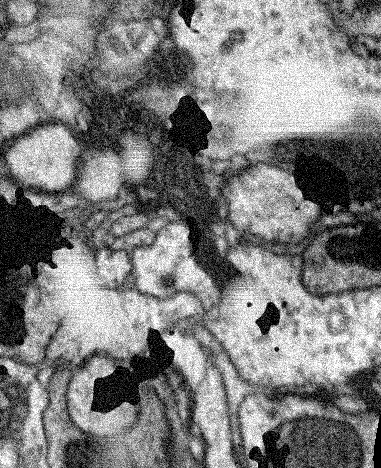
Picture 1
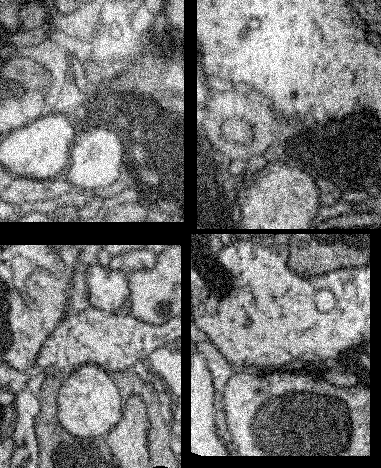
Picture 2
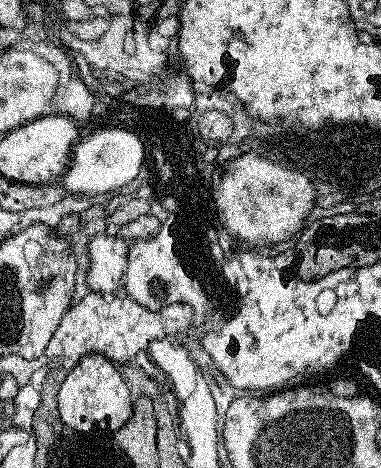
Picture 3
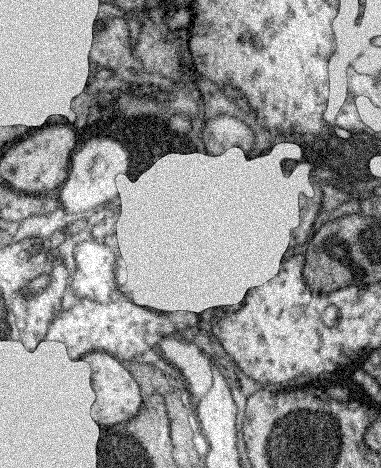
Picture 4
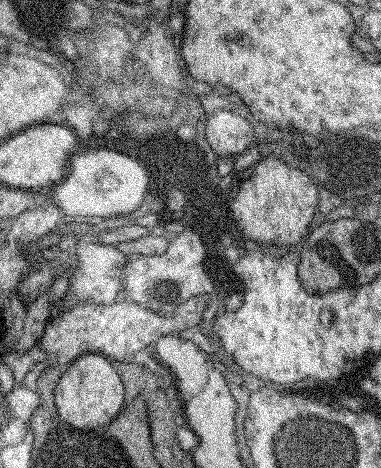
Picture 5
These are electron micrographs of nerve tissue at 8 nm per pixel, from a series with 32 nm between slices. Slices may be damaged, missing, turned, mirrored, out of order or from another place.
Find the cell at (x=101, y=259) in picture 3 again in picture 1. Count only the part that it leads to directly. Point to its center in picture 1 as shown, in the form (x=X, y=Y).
(x=113, y=268)

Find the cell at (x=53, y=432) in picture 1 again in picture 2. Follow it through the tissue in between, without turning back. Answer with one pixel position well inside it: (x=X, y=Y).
(x=51, y=434)

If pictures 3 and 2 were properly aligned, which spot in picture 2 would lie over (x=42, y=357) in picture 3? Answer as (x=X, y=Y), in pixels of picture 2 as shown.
(x=36, y=366)

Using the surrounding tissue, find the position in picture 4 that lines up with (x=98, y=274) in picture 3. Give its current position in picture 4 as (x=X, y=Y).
(x=91, y=278)

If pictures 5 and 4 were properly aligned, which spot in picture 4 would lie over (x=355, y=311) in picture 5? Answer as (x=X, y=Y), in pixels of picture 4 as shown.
(x=360, y=310)

